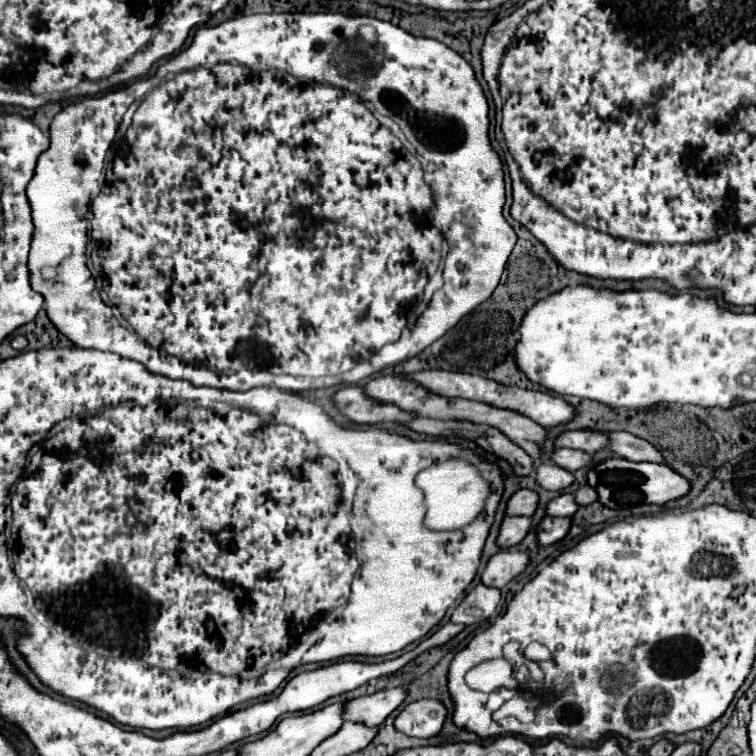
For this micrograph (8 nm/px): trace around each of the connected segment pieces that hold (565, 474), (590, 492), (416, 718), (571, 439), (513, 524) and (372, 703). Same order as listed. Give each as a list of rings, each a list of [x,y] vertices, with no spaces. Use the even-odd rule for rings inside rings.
[[[543,463],[537,467],[535,471],[535,481],[539,487],[547,489],[547,491],[563,491],[565,487],[569,487],[573,483],[573,473],[551,465],[551,463]]]
[[[583,485],[583,487],[579,487],[577,491],[575,491],[575,501],[577,501],[577,505],[589,505],[589,503],[593,503],[597,499],[597,493],[595,493],[595,489],[591,489],[589,485]]]
[[[421,699],[405,705],[401,713],[395,717],[393,727],[403,735],[429,739],[441,731],[443,721],[445,721],[443,703],[437,699]]]
[[[563,431],[561,435],[557,435],[555,445],[567,449],[579,449],[585,453],[595,453],[607,447],[607,437],[595,431]]]
[[[505,517],[497,535],[497,547],[509,549],[515,547],[529,531],[531,519],[529,517]]]
[[[403,687],[351,699],[343,705],[343,719],[365,723],[367,727],[375,727],[375,725],[381,725],[387,719],[387,715],[391,715],[391,711],[395,711],[403,703],[403,699],[405,699]]]

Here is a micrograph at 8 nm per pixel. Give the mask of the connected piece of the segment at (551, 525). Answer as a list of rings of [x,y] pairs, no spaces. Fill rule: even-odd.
[[[543,517],[543,521],[539,523],[537,527],[537,543],[539,545],[551,545],[551,543],[557,543],[561,541],[567,531],[569,531],[569,525],[571,525],[571,519],[559,519],[559,517]]]

